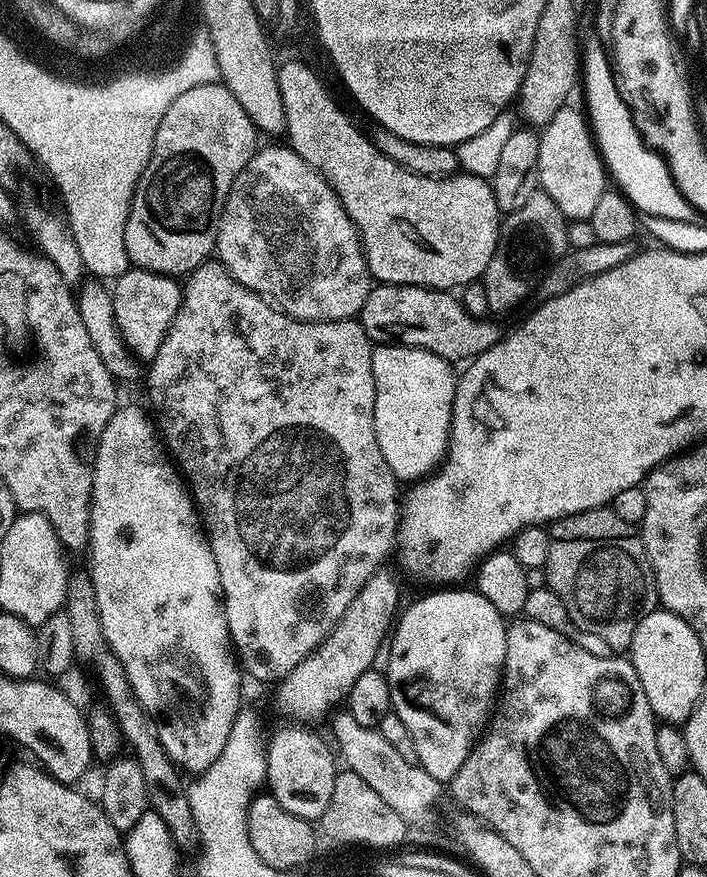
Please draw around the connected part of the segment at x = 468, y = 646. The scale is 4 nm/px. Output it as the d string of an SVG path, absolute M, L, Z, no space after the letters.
M452 586L447 590L429 591L432 592L429 596L424 596L421 600L414 601L408 609L405 607L395 621L394 631L391 633L390 643L386 648L386 654L388 650L386 675L388 685L390 686L390 698L392 699L391 711L396 712L398 718L402 718L402 722L406 722L406 730L410 730L410 738L414 738L415 763L424 768L426 774L430 774L430 778L441 782L450 782L454 778L454 774L458 774L462 762L466 762L468 753L472 751L476 741L480 739L485 731L486 725L489 723L490 717L494 712L494 701L497 699L498 693L502 688L502 669L504 667L504 659L506 658L508 630L505 617L500 616L498 610L494 610L494 606L490 606L490 602L486 602L486 598L482 598L480 592L473 590L471 587L468 587L469 589L464 587L468 586Z

